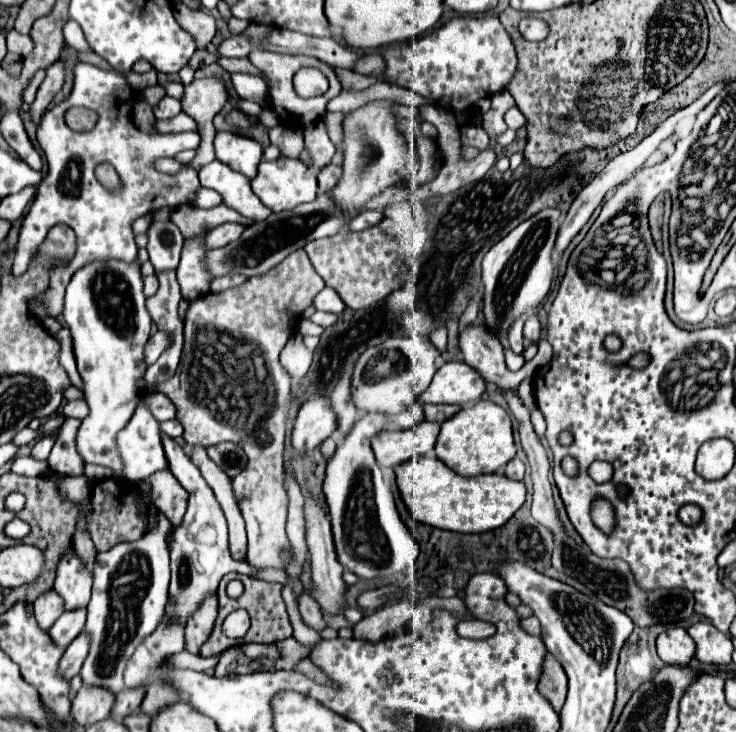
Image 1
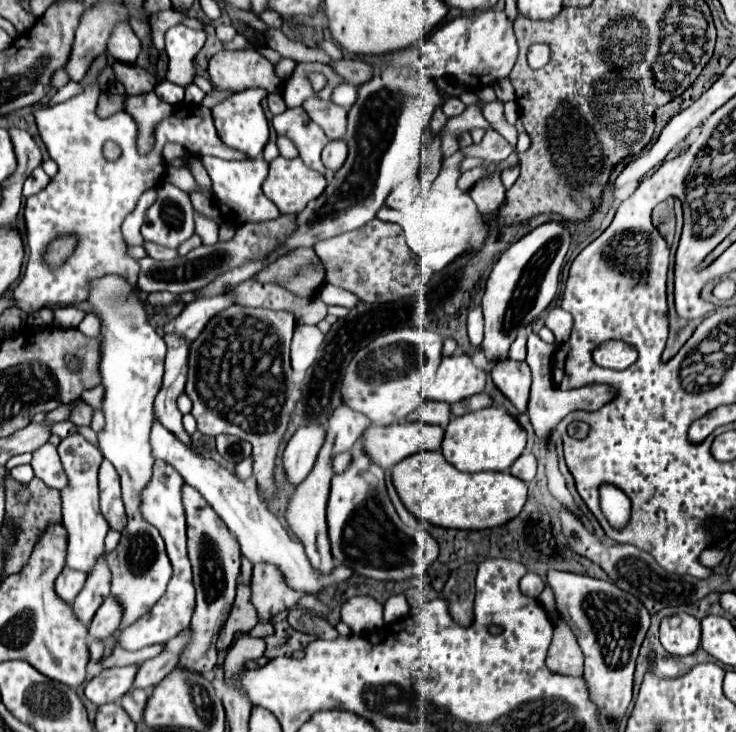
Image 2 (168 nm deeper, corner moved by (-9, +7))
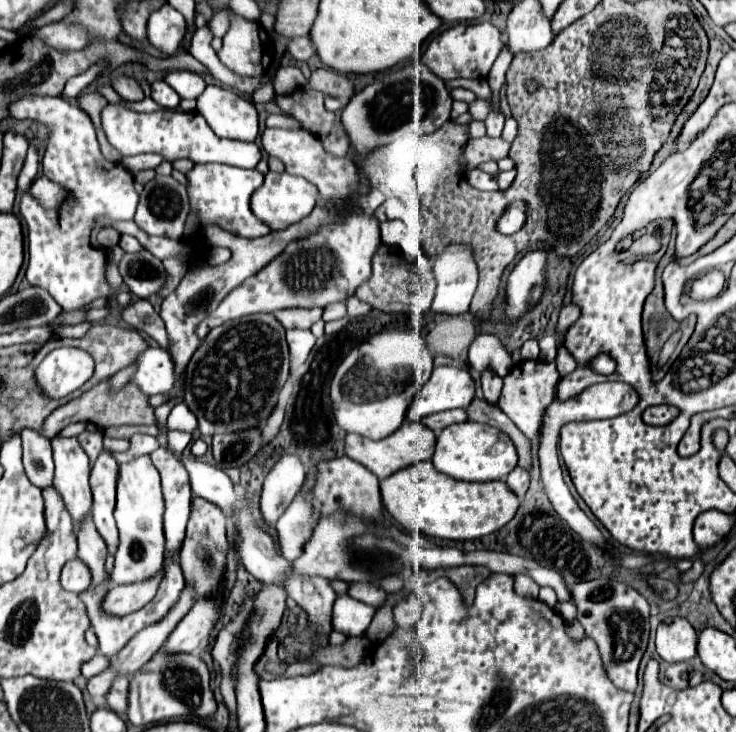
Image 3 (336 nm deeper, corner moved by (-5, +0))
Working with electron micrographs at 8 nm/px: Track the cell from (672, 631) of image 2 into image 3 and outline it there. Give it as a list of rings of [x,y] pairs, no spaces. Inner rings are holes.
[[[686,618],[662,622],[656,630],[656,652],[666,662],[684,662],[696,656],[698,634]]]

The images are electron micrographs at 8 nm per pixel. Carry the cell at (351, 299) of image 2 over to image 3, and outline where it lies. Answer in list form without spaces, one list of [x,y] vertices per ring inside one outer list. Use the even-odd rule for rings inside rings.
[[[356,296],[348,298],[348,300],[346,300],[346,306],[348,306],[348,316],[350,316],[350,318],[358,318],[358,316],[364,316],[364,314],[368,314],[368,312],[372,310],[372,306],[368,306],[368,304],[360,302]]]

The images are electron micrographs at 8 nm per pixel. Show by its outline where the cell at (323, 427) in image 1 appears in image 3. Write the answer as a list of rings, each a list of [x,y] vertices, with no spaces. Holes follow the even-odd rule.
[[[282,456],[264,480],[260,496],[260,512],[268,530],[274,530],[276,520],[286,512],[288,504],[300,492],[306,470],[298,456]]]

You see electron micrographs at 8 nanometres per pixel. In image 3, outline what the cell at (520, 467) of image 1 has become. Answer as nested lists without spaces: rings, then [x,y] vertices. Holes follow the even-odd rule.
[[[516,466],[516,468],[510,472],[510,476],[506,478],[506,484],[508,484],[508,488],[510,488],[518,498],[522,498],[522,496],[526,494],[528,486],[530,486],[530,474],[528,474],[526,470],[522,470],[520,466]]]

